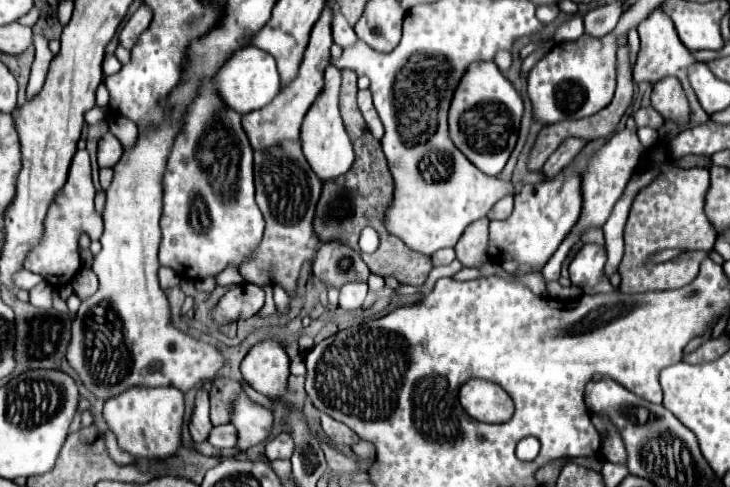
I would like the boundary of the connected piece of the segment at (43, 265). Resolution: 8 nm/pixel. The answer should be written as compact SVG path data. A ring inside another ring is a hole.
M85 149L77 151L73 161L71 161L71 169L69 169L69 179L63 187L63 191L59 193L59 199L55 199L55 203L51 205L51 213L47 213L45 219L45 235L41 239L41 243L27 255L23 267L43 275L47 283L54 284L56 287L66 285L75 277L75 273L79 271L79 235L85 231L89 233L91 239L99 239L103 233L101 227L101 217L97 215L95 207L93 207L93 199L95 199L95 187L91 183L91 165L89 165L89 153Z

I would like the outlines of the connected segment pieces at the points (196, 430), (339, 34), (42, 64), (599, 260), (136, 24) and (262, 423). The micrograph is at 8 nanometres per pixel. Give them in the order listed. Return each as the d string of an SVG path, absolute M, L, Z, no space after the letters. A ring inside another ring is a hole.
M197 389L195 407L193 407L193 415L189 421L189 433L193 441L205 441L211 427L213 425L209 421L209 393L203 389Z
M333 1L333 11L335 11L335 23L333 23L333 41L341 47L341 49L345 49L345 47L351 47L355 41L357 41L357 35L355 35L355 31L353 31L353 27L345 21L345 17L341 15L341 11L339 11L339 7L337 7L337 3Z
M35 35L33 37L33 45L35 45L35 61L31 67L31 77L29 77L29 85L27 85L27 93L35 95L41 91L47 71L49 71L49 63L53 59L49 47L47 47L47 39L43 35Z
M589 243L583 245L569 265L571 283L579 283L585 295L615 293L617 289L609 283L603 269L605 261L607 261L607 253L603 247L589 245Z
M141 5L141 7L133 13L133 17L125 23L125 27L123 27L123 31L121 31L121 37L119 37L119 39L121 39L121 45L127 47L127 49L131 49L131 47L135 45L137 37L149 27L151 19L153 19L151 7L149 7L149 5Z
M241 391L233 401L231 425L237 429L237 447L247 451L249 447L267 439L273 425L273 415L269 409L251 401L245 391Z

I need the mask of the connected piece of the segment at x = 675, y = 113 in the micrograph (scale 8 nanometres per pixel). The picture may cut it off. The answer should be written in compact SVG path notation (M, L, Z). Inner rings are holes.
M663 77L663 81L657 81L650 99L651 106L663 115L663 119L673 119L677 123L687 121L689 103L677 77Z

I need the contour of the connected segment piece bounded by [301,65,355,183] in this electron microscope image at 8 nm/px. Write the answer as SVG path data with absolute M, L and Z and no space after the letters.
M329 65L325 71L325 87L311 105L311 109L307 111L307 117L301 127L301 143L305 159L309 161L311 169L323 183L347 173L355 161L353 145L339 113L339 89L341 89L341 71L335 65Z

